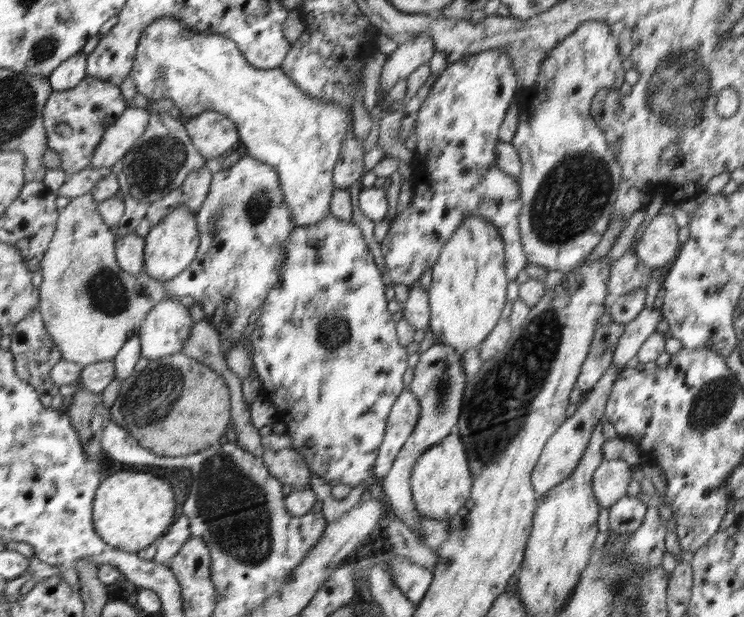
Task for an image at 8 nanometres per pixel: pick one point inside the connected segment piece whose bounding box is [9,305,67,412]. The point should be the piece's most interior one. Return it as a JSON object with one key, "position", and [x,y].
{"position":[34,353]}

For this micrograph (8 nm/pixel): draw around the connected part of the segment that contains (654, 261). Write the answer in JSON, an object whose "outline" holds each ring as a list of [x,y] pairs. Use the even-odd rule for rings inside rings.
{"outline":[[[659,212],[652,219],[634,246],[634,252],[644,263],[644,266],[648,268],[661,267],[663,269],[666,269],[670,265],[672,260],[677,255],[679,247],[682,245],[678,241],[678,230],[679,227],[676,225],[676,221],[672,212],[669,214]]]}

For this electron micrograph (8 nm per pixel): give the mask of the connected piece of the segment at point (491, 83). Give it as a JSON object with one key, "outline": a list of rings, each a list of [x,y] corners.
{"outline":[[[485,50],[481,53],[475,54],[474,58],[465,58],[459,60],[457,63],[448,64],[445,70],[436,78],[434,84],[430,87],[428,96],[423,100],[422,106],[419,108],[417,114],[417,123],[416,123],[416,136],[417,136],[417,145],[414,152],[411,155],[411,165],[412,165],[412,174],[410,176],[410,181],[413,184],[413,198],[408,205],[406,210],[402,210],[396,214],[396,217],[390,221],[389,230],[385,238],[380,243],[381,251],[385,260],[385,270],[390,276],[390,280],[394,284],[404,284],[404,286],[413,286],[415,282],[418,282],[422,272],[426,272],[427,268],[432,268],[434,263],[439,257],[440,251],[444,246],[444,243],[447,240],[450,240],[450,237],[454,234],[455,230],[458,230],[458,227],[467,219],[469,216],[478,216],[480,218],[485,218],[489,220],[500,233],[502,237],[502,242],[504,243],[504,252],[505,252],[505,275],[508,280],[515,280],[519,272],[524,270],[524,267],[529,263],[526,258],[526,253],[523,249],[523,244],[521,241],[521,236],[519,233],[519,216],[521,213],[522,203],[519,200],[519,184],[512,178],[509,174],[502,172],[496,164],[496,152],[494,152],[494,147],[499,141],[499,128],[510,108],[511,102],[515,99],[515,93],[519,92],[518,87],[518,77],[513,69],[513,62],[511,61],[510,56],[502,56],[500,50]]]}

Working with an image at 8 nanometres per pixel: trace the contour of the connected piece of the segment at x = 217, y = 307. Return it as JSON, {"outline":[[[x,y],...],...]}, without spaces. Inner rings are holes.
{"outline":[[[248,155],[212,175],[207,197],[194,217],[200,239],[194,260],[178,276],[164,281],[166,297],[192,296],[196,304],[202,306],[205,320],[219,332],[220,339],[228,337],[235,347],[244,342],[244,336],[249,334],[246,327],[250,316],[281,278],[282,246],[288,234],[298,226],[293,223],[290,209],[284,202],[277,170]]]}

